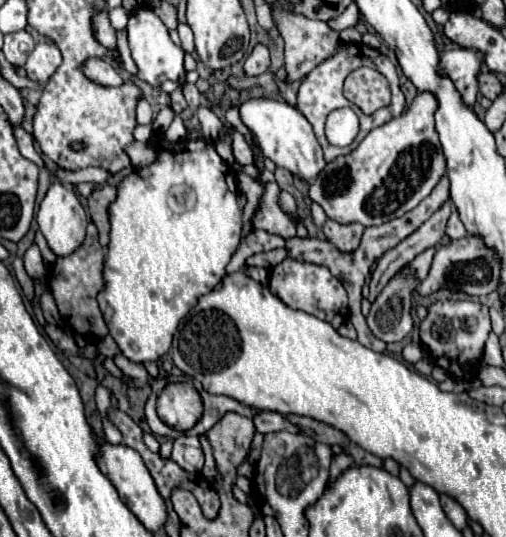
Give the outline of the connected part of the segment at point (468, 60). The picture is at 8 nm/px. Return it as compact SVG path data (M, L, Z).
M453 48L443 52L441 56L441 66L445 66L445 74L449 74L461 90L465 102L469 106L475 104L479 86L477 86L477 76L481 72L481 64L485 60L485 54L475 48Z

